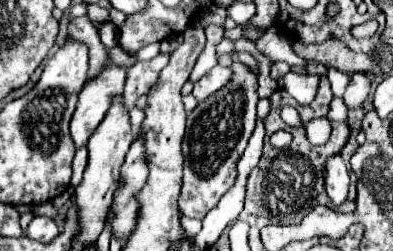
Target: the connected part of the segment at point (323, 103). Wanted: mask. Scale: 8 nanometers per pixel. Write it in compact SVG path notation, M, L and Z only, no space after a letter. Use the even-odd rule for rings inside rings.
M323 78L323 88L321 88L321 94L309 104L309 106L301 106L301 104L297 104L295 100L291 100L289 104L293 104L297 110L299 110L299 114L303 116L303 120L311 120L311 118L317 118L317 116L327 116L329 114L329 102L331 102L331 98L333 98L333 94L331 94L331 88L329 88L329 84L327 84L327 80Z

